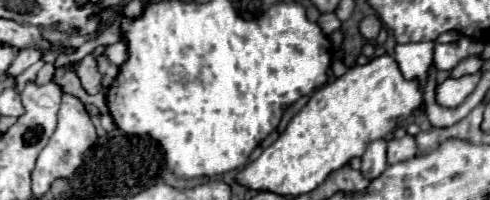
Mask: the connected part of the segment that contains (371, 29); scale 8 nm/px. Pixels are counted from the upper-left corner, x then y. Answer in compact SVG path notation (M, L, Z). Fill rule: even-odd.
M366 16L362 22L360 22L360 34L366 38L366 40L374 40L380 32L382 24L378 20L378 16Z

